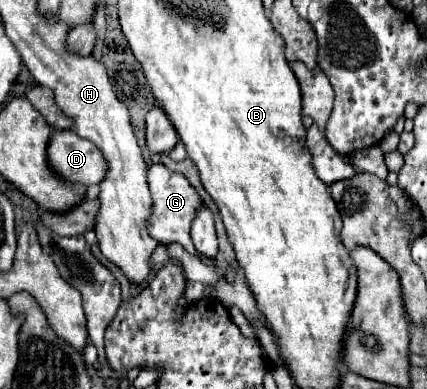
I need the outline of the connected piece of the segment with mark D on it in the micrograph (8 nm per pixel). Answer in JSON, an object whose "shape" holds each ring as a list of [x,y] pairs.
{"shape":[[[72,129],[56,131],[48,145],[48,161],[60,177],[72,183],[96,185],[108,173],[108,161],[92,141],[82,139]]]}

